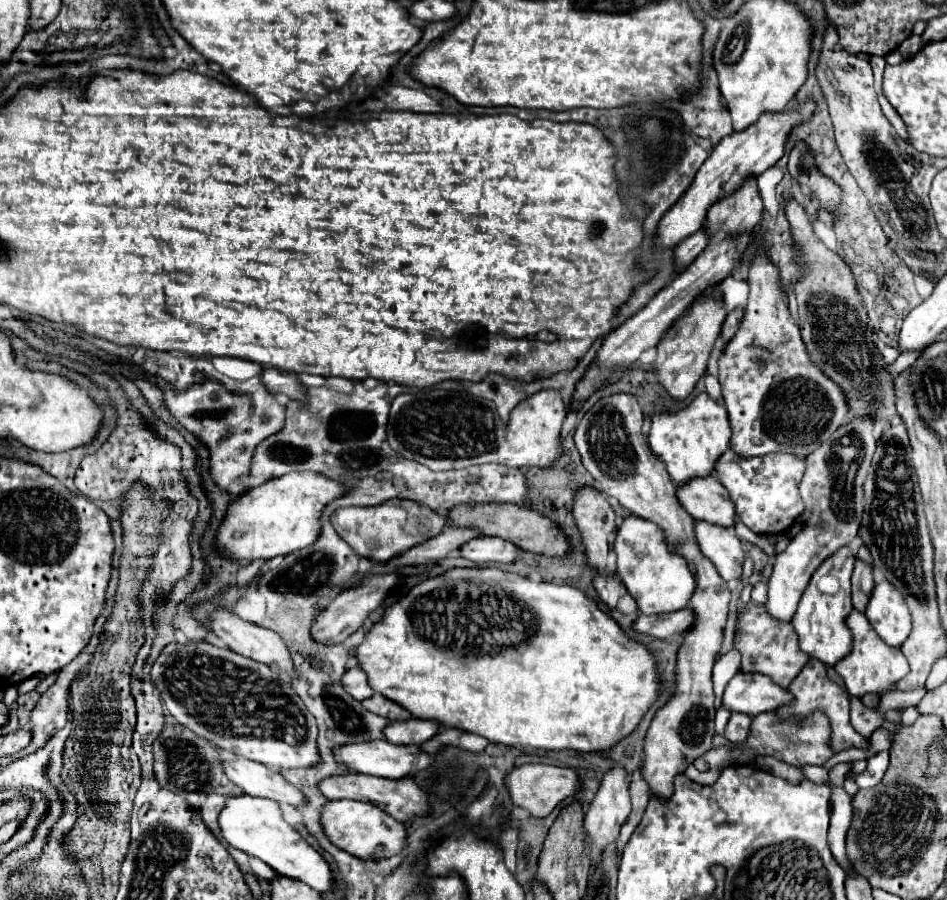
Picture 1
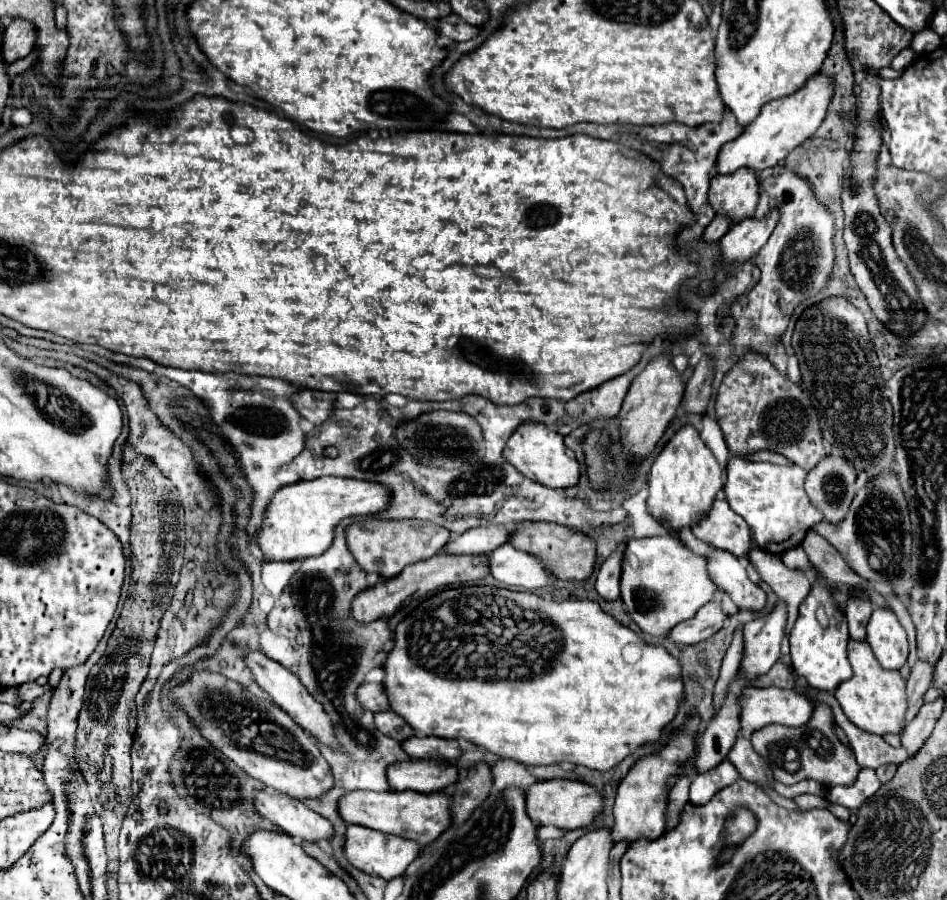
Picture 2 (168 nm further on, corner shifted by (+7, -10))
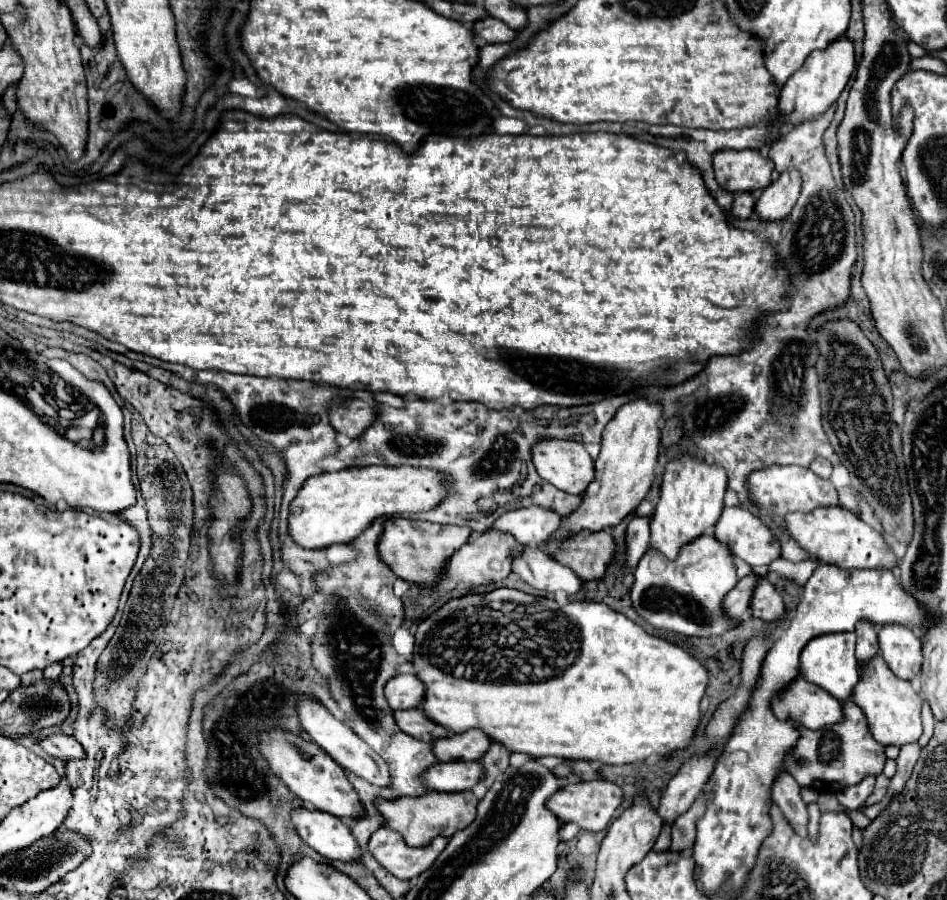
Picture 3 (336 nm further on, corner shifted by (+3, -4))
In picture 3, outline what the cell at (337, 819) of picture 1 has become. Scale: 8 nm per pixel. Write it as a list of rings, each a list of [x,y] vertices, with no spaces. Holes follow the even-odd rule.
[[[380,827],[368,841],[368,853],[398,879],[412,879],[434,863],[446,843],[446,837],[436,837],[424,847],[410,847],[396,831]]]

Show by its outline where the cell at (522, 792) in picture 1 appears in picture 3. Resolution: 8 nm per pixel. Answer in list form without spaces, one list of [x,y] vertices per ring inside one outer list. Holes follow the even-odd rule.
[[[596,779],[596,781],[580,781],[580,783],[568,783],[564,787],[560,787],[548,801],[546,807],[562,821],[574,821],[576,825],[580,825],[582,829],[588,831],[602,831],[610,825],[614,811],[620,807],[622,803],[622,789],[606,779]]]

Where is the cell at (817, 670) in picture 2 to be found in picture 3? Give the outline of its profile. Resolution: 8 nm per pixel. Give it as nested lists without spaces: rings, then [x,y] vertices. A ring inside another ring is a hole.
[[[830,633],[830,635],[818,635],[806,643],[806,647],[800,653],[800,675],[826,689],[836,699],[850,699],[850,691],[858,683],[858,661],[854,657],[854,645],[856,645],[856,633]]]

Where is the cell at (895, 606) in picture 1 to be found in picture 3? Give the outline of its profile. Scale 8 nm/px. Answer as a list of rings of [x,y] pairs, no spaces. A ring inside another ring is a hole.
[[[880,625],[878,629],[880,655],[900,679],[912,679],[922,665],[922,645],[912,629],[904,625]]]

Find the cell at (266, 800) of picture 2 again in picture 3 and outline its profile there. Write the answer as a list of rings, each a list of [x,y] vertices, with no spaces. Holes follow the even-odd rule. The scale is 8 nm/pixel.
[[[296,807],[290,817],[302,841],[322,857],[340,861],[360,859],[360,847],[340,817],[310,807]]]

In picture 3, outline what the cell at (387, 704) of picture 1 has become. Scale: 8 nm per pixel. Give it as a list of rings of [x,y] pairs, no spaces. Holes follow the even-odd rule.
[[[418,707],[416,709],[394,711],[394,719],[396,719],[396,725],[402,727],[404,733],[412,735],[418,741],[430,743],[432,739],[438,739],[438,737],[448,735],[448,731],[444,727],[440,727],[440,725],[432,723],[430,719],[426,719],[424,713]]]

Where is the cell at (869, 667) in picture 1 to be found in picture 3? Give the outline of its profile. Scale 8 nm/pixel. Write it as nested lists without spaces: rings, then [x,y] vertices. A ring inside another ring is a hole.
[[[880,655],[864,661],[858,667],[860,681],[852,691],[852,701],[862,709],[868,719],[868,729],[872,737],[882,745],[896,745],[902,747],[906,743],[914,743],[922,735],[922,721],[920,721],[920,707],[922,697],[912,689],[910,681],[898,679]]]

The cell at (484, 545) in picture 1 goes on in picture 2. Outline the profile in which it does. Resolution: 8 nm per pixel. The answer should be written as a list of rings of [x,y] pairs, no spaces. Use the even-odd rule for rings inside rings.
[[[510,543],[492,551],[490,555],[492,577],[508,587],[524,587],[528,591],[544,589],[554,585],[552,573],[546,569],[546,563],[538,561],[538,557],[514,549]]]

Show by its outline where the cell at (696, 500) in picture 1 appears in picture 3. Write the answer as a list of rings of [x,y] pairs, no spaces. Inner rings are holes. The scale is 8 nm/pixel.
[[[724,507],[714,537],[748,565],[768,565],[780,557],[780,541],[748,507]]]

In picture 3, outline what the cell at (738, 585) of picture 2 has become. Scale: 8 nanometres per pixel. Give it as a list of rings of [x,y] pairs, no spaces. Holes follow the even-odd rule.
[[[766,577],[758,579],[758,583],[754,587],[750,609],[752,609],[754,617],[764,619],[764,621],[776,621],[784,615],[782,595],[774,589],[774,585]]]

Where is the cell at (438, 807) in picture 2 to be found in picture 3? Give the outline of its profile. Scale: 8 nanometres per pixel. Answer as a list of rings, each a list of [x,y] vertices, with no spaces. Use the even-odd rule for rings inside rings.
[[[426,791],[420,797],[398,797],[394,801],[380,797],[374,801],[374,805],[376,805],[378,813],[382,815],[384,827],[400,833],[408,845],[420,847],[420,845],[430,843],[430,839],[434,839],[436,835],[450,837],[458,829],[468,827],[474,821],[478,799],[474,797],[472,791],[458,791],[458,793]],[[466,797],[468,797],[468,801],[466,801]]]

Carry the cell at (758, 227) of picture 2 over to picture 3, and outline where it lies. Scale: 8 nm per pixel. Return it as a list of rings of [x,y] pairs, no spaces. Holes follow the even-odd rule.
[[[786,171],[778,177],[778,181],[766,187],[756,205],[754,213],[760,221],[780,221],[790,215],[796,199],[800,195],[800,175],[798,171]]]

